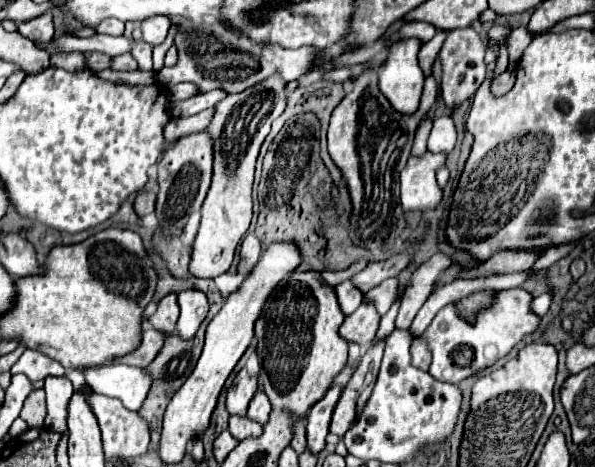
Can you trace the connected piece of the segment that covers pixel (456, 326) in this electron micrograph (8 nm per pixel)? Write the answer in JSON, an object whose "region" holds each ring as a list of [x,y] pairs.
{"region":[[[524,289],[496,291],[494,303],[478,311],[474,321],[462,319],[462,315],[458,315],[458,301],[442,307],[428,329],[420,335],[432,353],[430,375],[438,381],[460,383],[480,369],[488,369],[498,359],[506,357],[518,343],[522,343],[528,335],[534,335],[540,327],[542,317],[532,311],[532,299],[534,297]]]}

